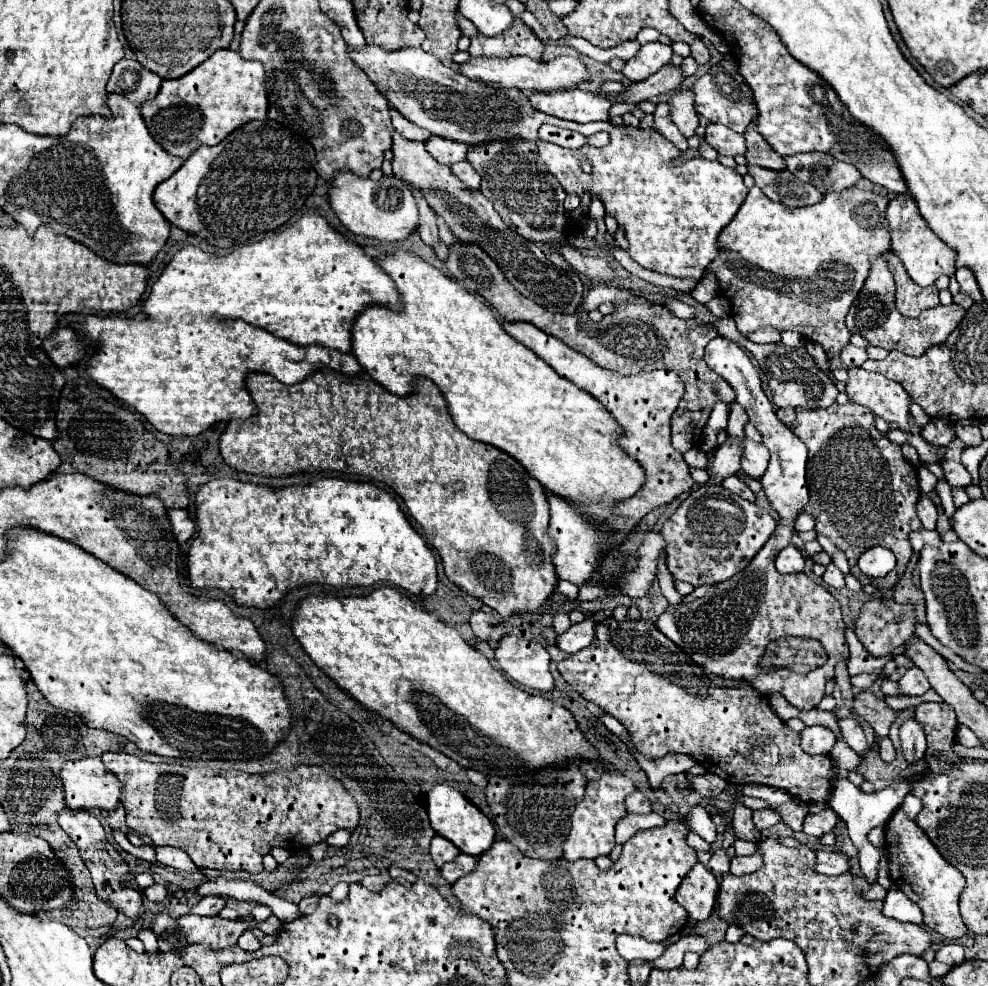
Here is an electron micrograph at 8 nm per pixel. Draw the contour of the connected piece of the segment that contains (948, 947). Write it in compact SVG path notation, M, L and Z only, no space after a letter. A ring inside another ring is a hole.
M944 944L936 950L936 960L950 964L950 966L956 966L956 964L964 962L964 950L960 950L958 944Z

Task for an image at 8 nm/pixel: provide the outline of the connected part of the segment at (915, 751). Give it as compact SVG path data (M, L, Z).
M912 718L906 720L900 728L900 740L902 740L902 750L904 750L904 758L908 764L914 764L918 760L924 758L926 752L926 736L922 726Z

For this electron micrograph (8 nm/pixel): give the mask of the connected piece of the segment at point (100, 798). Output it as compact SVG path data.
M100 758L70 760L60 770L64 804L68 808L114 810L120 802L120 782L104 770Z

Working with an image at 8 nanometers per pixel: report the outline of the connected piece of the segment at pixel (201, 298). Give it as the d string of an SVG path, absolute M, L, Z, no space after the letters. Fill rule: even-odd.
M306 214L298 222L294 222L292 226L270 233L258 242L241 244L224 256L206 254L206 252L202 252L196 246L184 246L180 252L176 252L176 256L164 268L162 276L152 284L150 298L144 302L144 314L146 316L143 316L143 320L139 317L119 318L117 316L88 316L86 318L84 328L82 328L82 334L86 334L90 340L94 340L94 342L100 344L98 352L90 358L90 366L88 366L86 372L90 374L90 378L96 384L108 388L116 398L120 398L122 402L126 402L128 406L132 406L140 414L144 414L148 418L148 422L156 430L160 430L164 434L170 434L170 436L198 436L204 430L208 430L212 424L218 424L222 420L224 422L234 420L234 418L246 420L246 418L250 418L250 416L256 414L256 406L254 406L254 402L252 402L252 398L246 387L248 374L252 374L252 372L270 374L276 380L280 380L282 384L298 384L298 382L306 380L310 374L314 374L314 372L318 372L322 368L336 370L336 372L340 372L344 376L362 376L364 374L364 368L358 366L358 360L350 354L350 350L352 350L352 324L354 324L356 316L362 314L362 310L366 306L374 306L374 304L376 306L390 308L390 310L396 310L396 312L402 308L402 298L400 298L400 294L396 290L394 280L378 266L376 258L366 256L366 252L356 242L352 242L346 236L342 236L340 232L336 232L320 214Z

